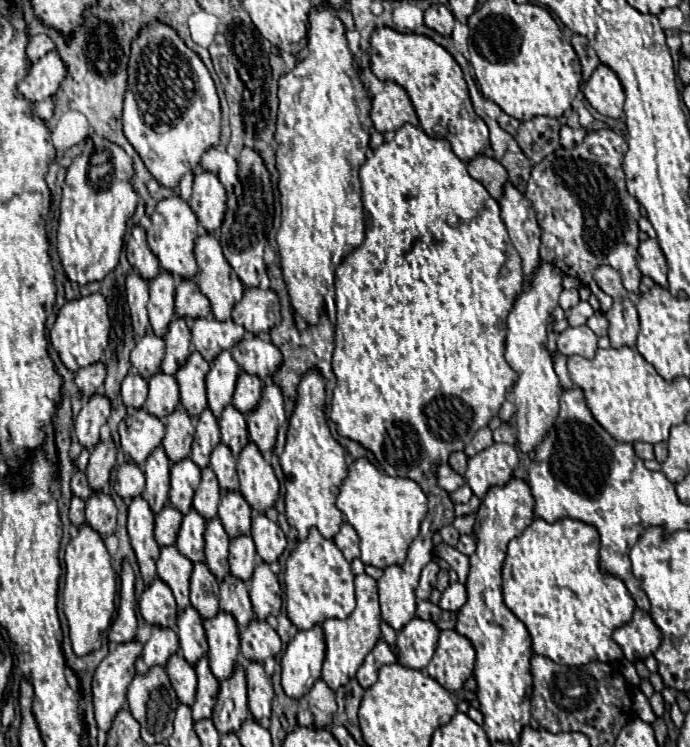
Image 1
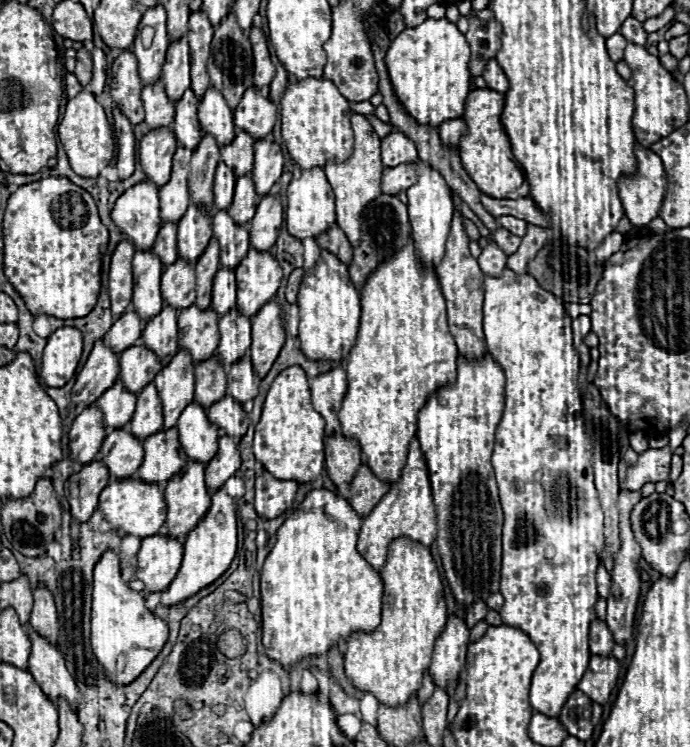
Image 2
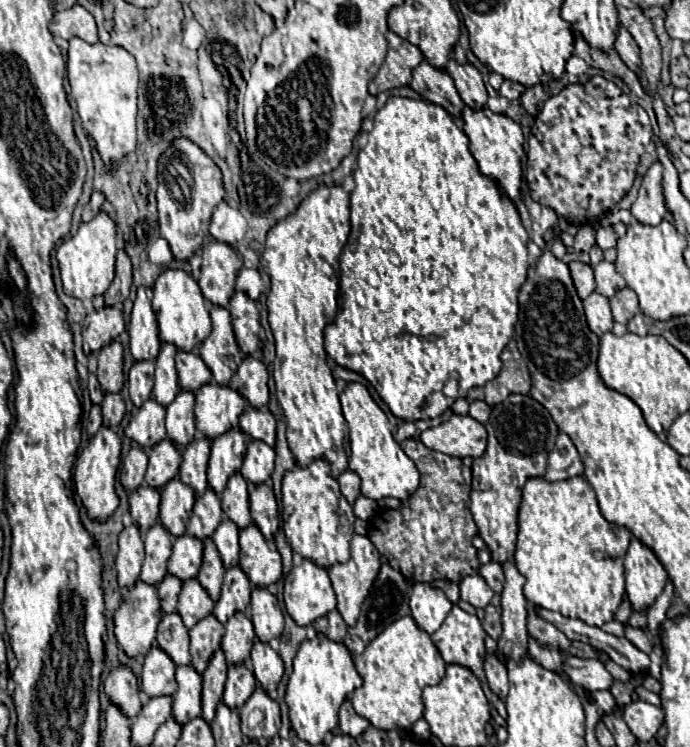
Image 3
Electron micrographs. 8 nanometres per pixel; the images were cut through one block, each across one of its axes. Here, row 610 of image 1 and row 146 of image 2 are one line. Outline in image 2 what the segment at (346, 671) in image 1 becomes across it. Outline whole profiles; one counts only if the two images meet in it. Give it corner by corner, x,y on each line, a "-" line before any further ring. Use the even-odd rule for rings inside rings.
352,114
352,130
354,130
354,150
346,162
328,162
324,166
326,178
332,184
336,194
336,222
348,236
352,246
358,246
360,240
360,212
362,208
382,194
380,176
382,176
382,160
380,160
380,138
374,132
372,124
364,114

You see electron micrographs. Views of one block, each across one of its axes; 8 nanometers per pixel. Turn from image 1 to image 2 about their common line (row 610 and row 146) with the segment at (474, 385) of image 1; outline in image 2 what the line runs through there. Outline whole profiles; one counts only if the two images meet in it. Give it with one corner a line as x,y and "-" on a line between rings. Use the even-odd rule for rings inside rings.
394,132
382,140
382,162
384,166
396,168
400,164
410,164
418,158
416,146
410,138
400,132

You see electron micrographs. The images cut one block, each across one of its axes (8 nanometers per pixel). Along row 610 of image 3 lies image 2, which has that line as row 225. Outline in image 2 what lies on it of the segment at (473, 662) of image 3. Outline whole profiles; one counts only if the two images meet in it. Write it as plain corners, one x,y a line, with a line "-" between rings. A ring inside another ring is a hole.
460,208
454,210
454,218
450,224
450,234
446,242
446,252
440,264
436,266
436,274
446,298
448,306
448,326
450,332
456,340
458,352
464,354
466,358
472,356
484,356
486,354
486,344
484,344
484,332
482,332
482,302
484,302
484,274
478,268
478,262
470,256
468,248
468,234
462,222
462,212

